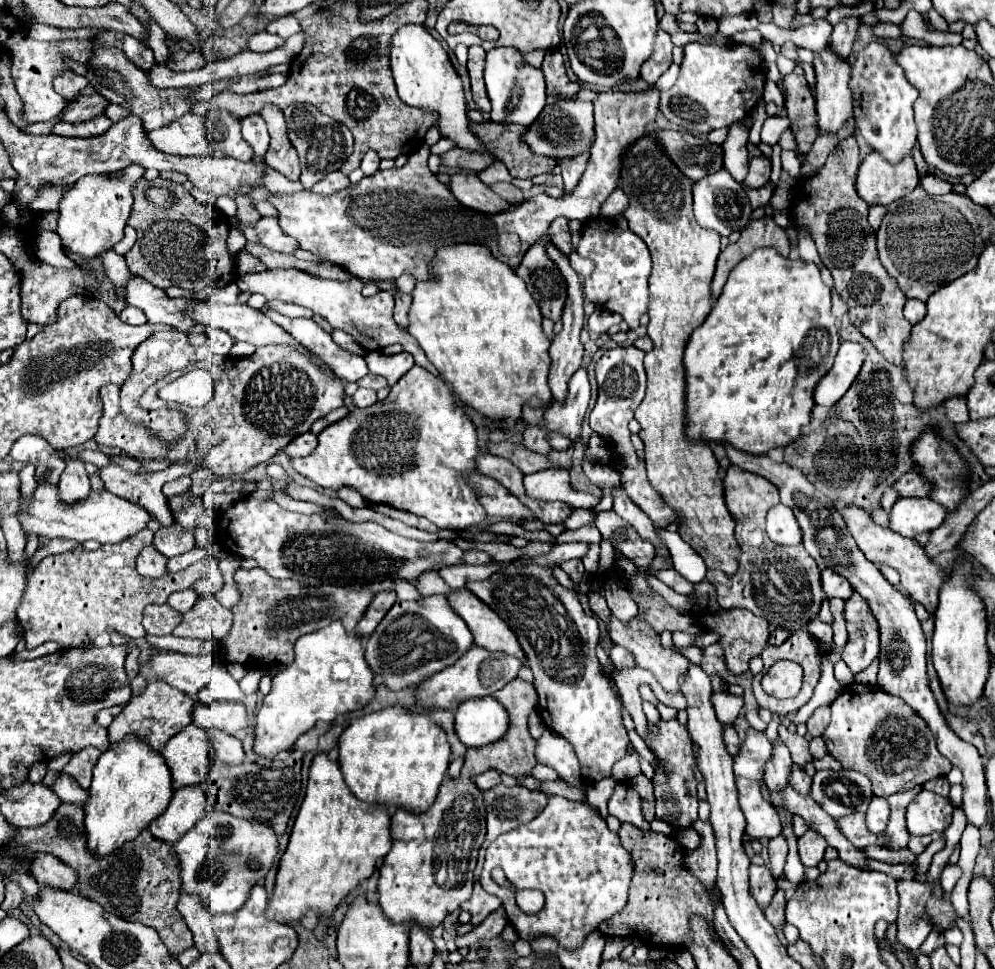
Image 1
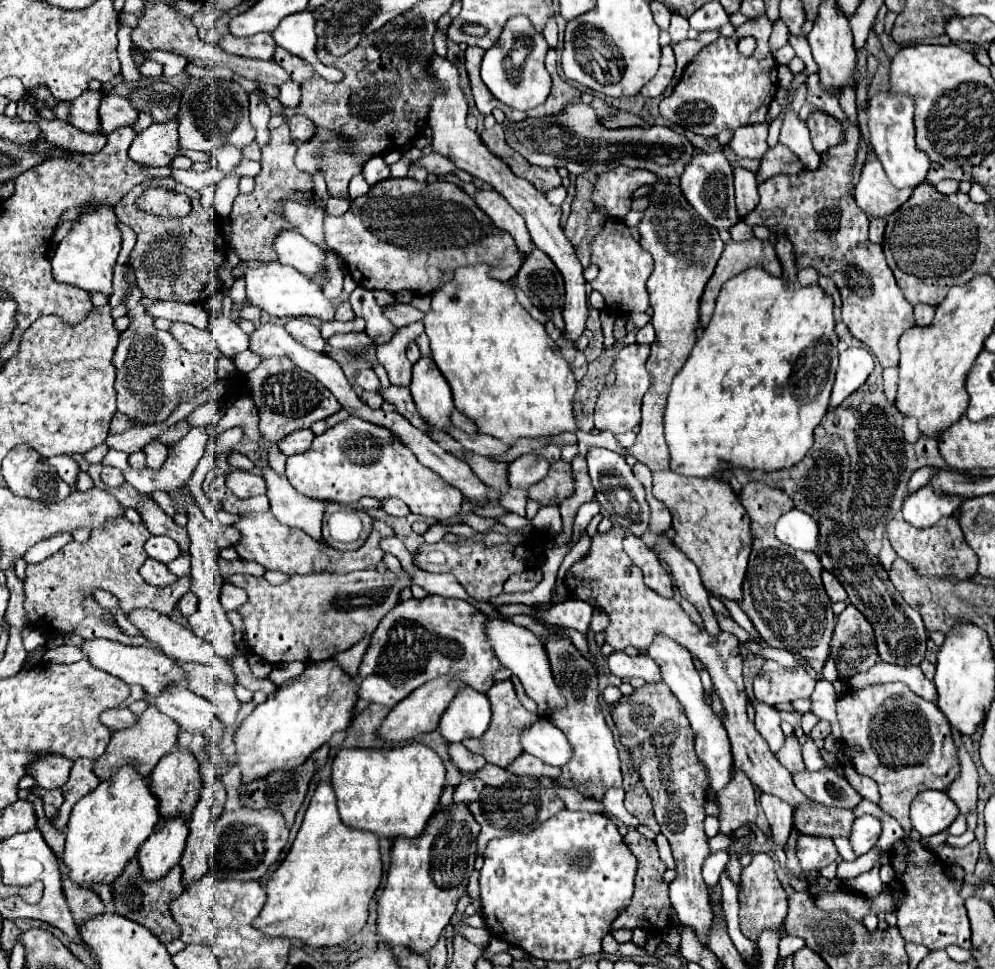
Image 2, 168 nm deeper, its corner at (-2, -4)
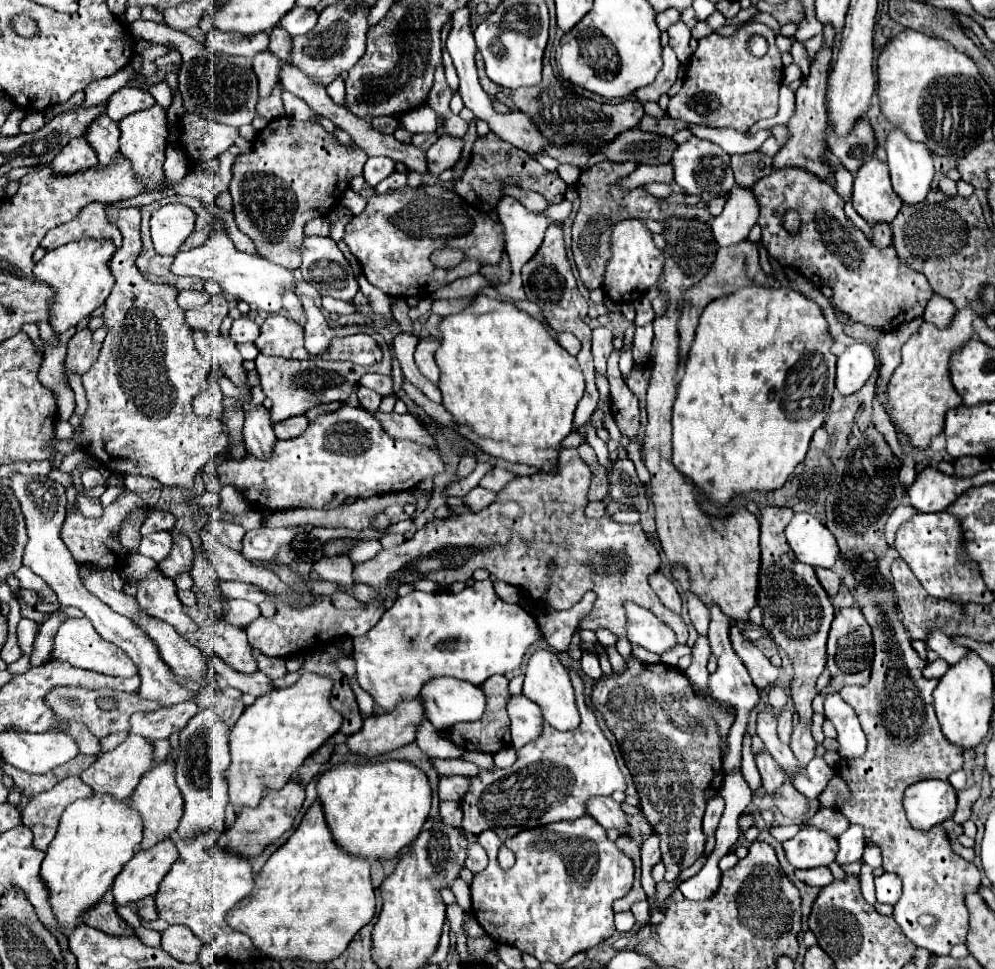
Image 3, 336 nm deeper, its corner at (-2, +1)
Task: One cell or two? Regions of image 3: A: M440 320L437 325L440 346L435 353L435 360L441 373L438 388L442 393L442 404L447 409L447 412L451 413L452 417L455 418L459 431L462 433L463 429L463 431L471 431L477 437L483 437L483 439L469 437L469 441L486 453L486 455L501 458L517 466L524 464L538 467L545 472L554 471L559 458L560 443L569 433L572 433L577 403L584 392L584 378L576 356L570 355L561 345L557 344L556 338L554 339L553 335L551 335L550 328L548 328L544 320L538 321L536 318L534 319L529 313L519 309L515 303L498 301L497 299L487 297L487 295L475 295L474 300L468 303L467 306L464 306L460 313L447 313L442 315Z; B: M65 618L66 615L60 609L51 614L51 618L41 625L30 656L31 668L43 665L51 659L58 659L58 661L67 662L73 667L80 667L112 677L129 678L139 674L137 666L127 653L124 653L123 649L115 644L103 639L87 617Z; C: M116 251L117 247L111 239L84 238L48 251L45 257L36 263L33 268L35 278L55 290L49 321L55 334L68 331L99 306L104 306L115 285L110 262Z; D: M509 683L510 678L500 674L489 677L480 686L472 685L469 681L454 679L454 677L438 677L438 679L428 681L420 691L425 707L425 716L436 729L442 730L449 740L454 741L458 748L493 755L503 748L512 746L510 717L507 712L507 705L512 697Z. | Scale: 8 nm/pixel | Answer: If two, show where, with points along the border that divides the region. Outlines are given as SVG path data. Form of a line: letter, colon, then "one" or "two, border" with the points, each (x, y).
A: one
B: two, border (64, 618), (53, 636), (53, 647), (50, 652), (52, 658)
C: one
D: two, border (480, 686), (485, 698), (485, 708), (481, 716), (476, 720), (457, 723), (444, 732)

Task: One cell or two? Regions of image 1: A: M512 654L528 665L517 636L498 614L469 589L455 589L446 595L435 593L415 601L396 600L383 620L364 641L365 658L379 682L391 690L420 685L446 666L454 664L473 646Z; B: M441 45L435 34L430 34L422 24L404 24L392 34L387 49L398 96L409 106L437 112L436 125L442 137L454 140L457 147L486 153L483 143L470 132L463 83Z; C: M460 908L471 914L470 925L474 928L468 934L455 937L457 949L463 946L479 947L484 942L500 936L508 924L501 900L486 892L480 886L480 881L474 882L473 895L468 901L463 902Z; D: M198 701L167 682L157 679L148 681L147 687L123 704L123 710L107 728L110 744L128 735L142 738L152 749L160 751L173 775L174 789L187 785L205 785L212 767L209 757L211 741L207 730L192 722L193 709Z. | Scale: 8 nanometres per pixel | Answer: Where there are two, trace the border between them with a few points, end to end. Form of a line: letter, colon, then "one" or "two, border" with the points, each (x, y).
A: two, border (446, 595), (445, 599), (448, 605), (472, 633), (474, 644)
B: one
C: two, border (502, 905), (488, 915), (474, 927)
D: two, border (191, 722), (187, 723), (177, 732), (160, 751)

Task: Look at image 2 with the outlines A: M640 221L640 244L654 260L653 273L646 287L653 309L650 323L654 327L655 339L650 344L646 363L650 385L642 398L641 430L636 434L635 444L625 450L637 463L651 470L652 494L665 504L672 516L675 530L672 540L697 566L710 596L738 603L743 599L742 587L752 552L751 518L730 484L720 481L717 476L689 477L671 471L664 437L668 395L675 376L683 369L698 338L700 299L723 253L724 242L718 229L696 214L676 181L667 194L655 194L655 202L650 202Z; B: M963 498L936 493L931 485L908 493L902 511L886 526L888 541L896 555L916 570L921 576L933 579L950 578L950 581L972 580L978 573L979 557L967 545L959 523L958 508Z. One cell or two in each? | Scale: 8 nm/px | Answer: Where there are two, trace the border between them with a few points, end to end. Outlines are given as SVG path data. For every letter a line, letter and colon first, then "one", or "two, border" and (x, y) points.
A: one
B: two, border (955, 514), (944, 516), (937, 523), (921, 528), (907, 522), (899, 515)

